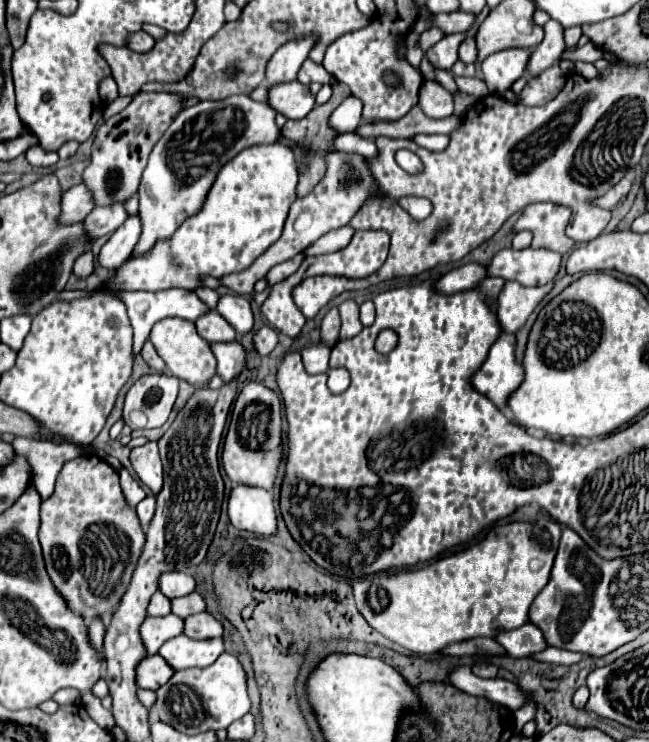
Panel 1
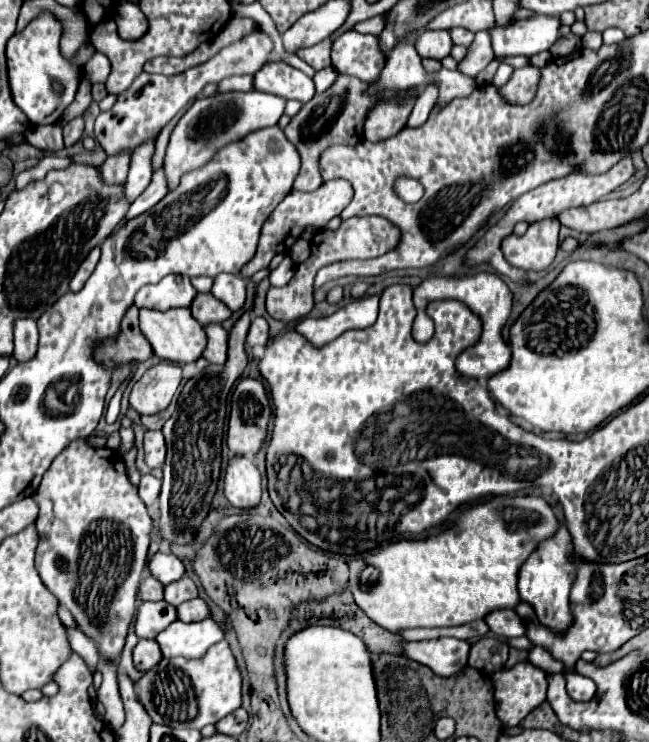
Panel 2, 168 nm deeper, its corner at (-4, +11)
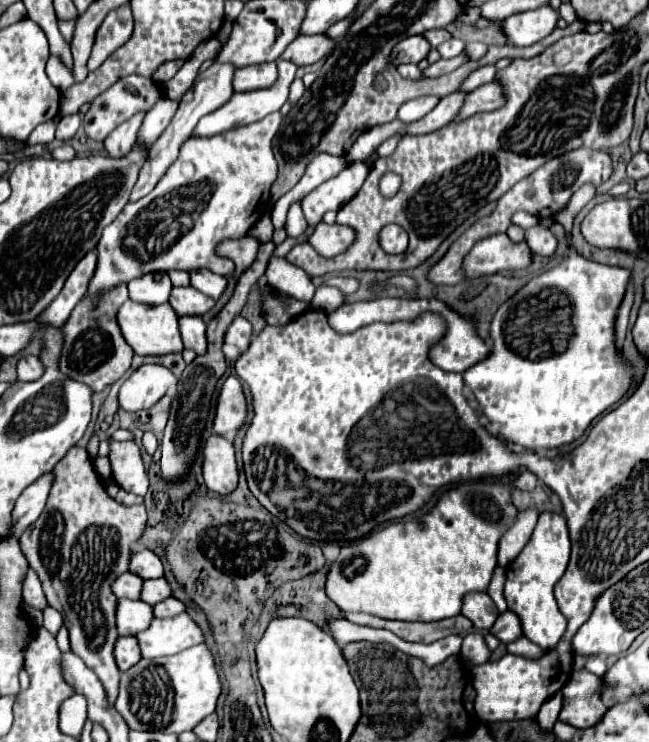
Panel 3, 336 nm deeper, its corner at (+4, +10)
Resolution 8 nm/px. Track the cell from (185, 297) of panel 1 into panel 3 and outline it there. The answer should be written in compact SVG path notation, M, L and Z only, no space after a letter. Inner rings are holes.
M148 273L140 279L130 281L128 291L130 291L130 299L136 303L162 305L168 303L168 297L172 293L172 283L168 273Z

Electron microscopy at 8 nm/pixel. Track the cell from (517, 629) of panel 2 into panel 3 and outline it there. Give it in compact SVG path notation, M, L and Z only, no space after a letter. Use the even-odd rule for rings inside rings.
M468 593L464 597L462 615L466 615L474 623L476 629L490 631L492 629L492 623L498 617L498 609L496 609L494 601L490 599L490 595L484 595L484 593Z

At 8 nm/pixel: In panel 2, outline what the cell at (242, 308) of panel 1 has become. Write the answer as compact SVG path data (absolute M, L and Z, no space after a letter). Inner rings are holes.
M220 274L210 290L230 310L240 310L246 300L246 282L238 274Z

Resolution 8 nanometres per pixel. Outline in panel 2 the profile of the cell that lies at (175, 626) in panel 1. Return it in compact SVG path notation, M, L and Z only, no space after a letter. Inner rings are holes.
M142 602L138 606L134 632L138 638L156 638L160 630L168 628L176 618L176 608L168 602Z

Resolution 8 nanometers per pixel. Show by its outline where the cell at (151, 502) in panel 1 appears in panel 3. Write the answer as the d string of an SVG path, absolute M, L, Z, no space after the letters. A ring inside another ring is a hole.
M110 441L108 458L116 483L126 491L144 497L148 491L148 475L144 471L141 452L136 443Z

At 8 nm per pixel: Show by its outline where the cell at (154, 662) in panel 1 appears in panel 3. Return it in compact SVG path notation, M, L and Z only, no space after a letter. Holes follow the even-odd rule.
M120 637L114 647L114 657L120 671L128 671L132 665L136 665L142 659L136 637Z

